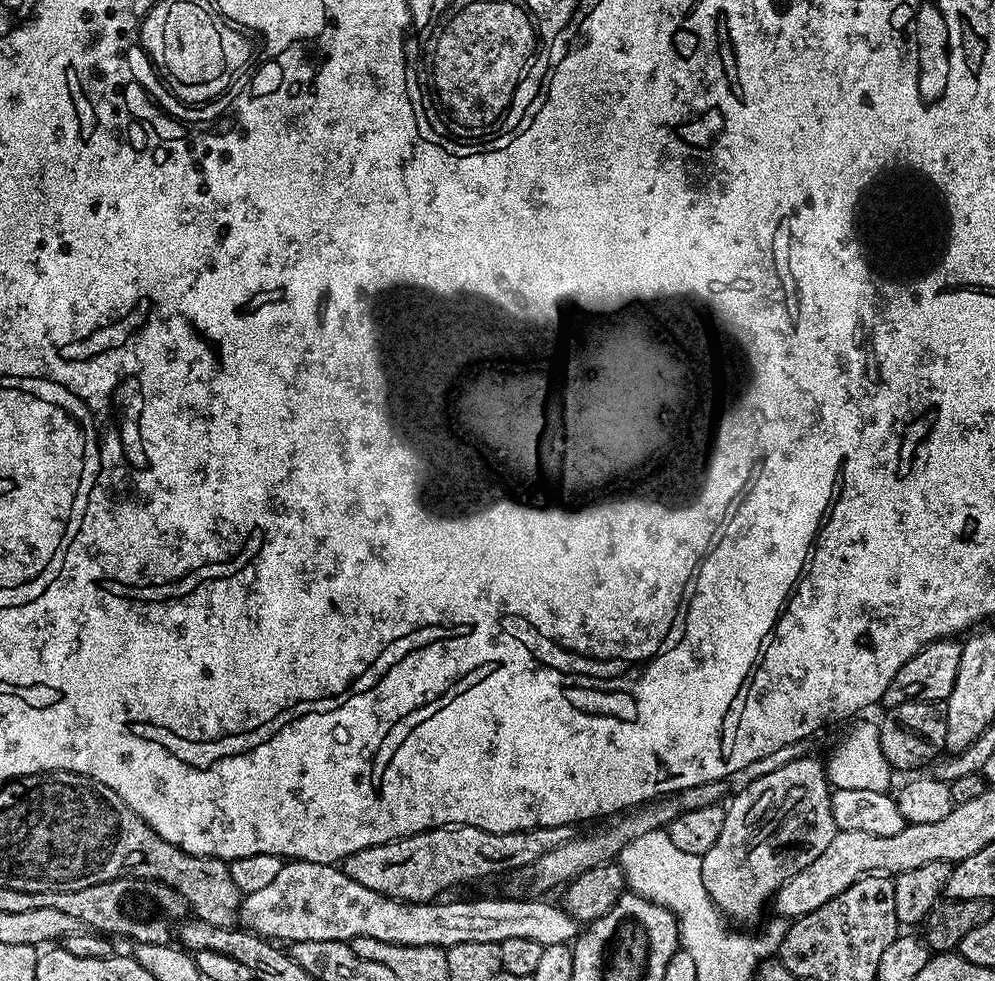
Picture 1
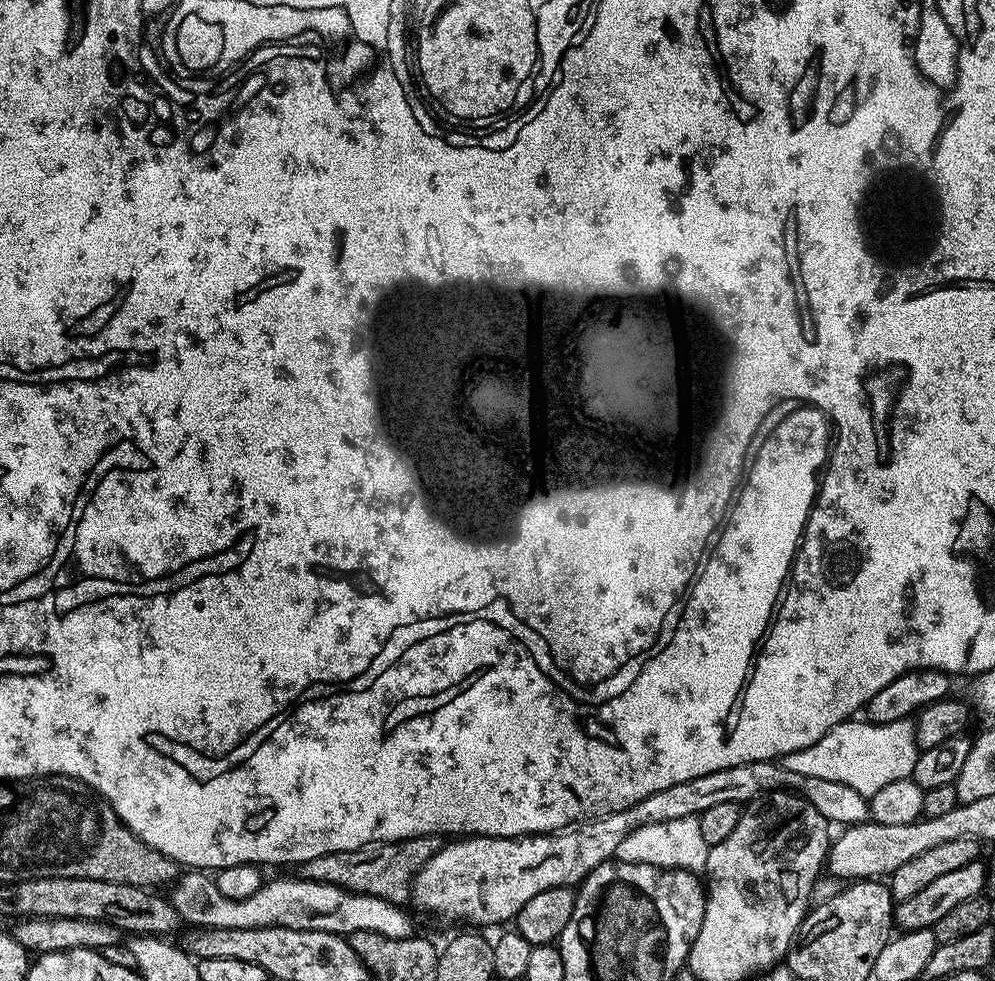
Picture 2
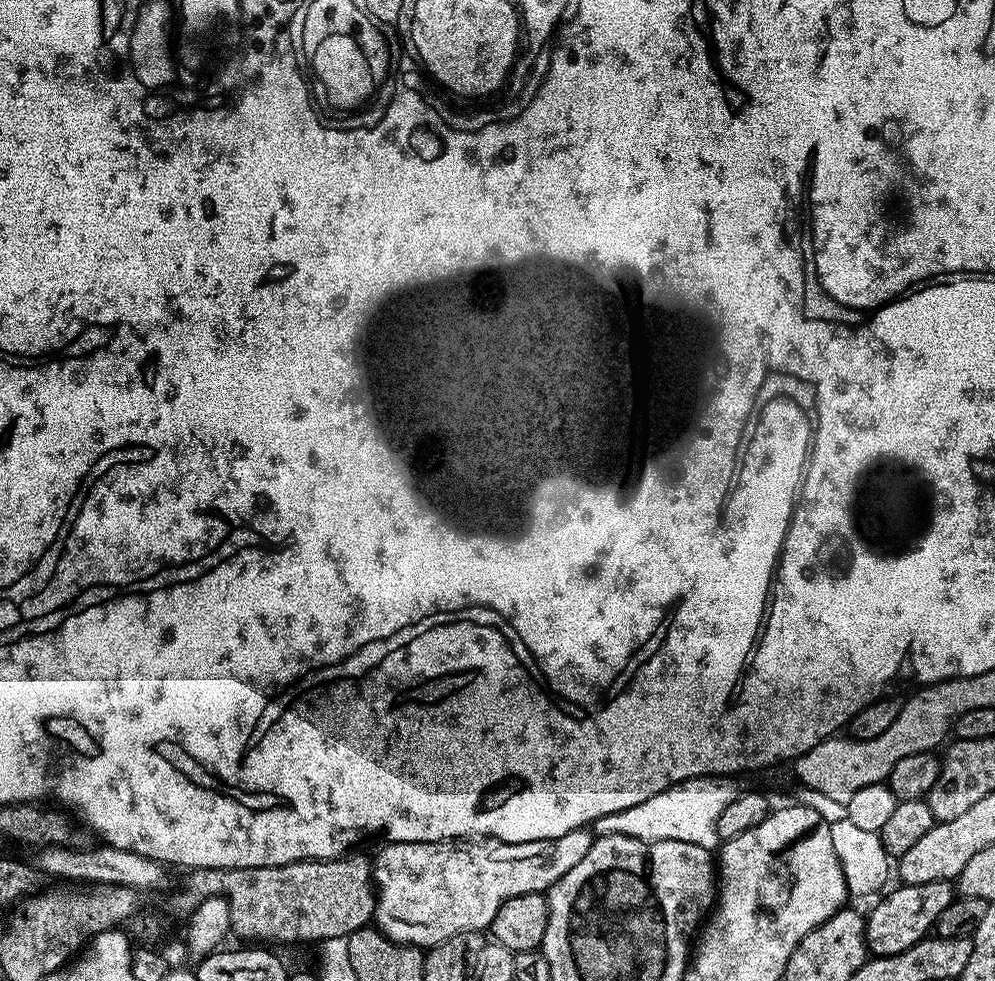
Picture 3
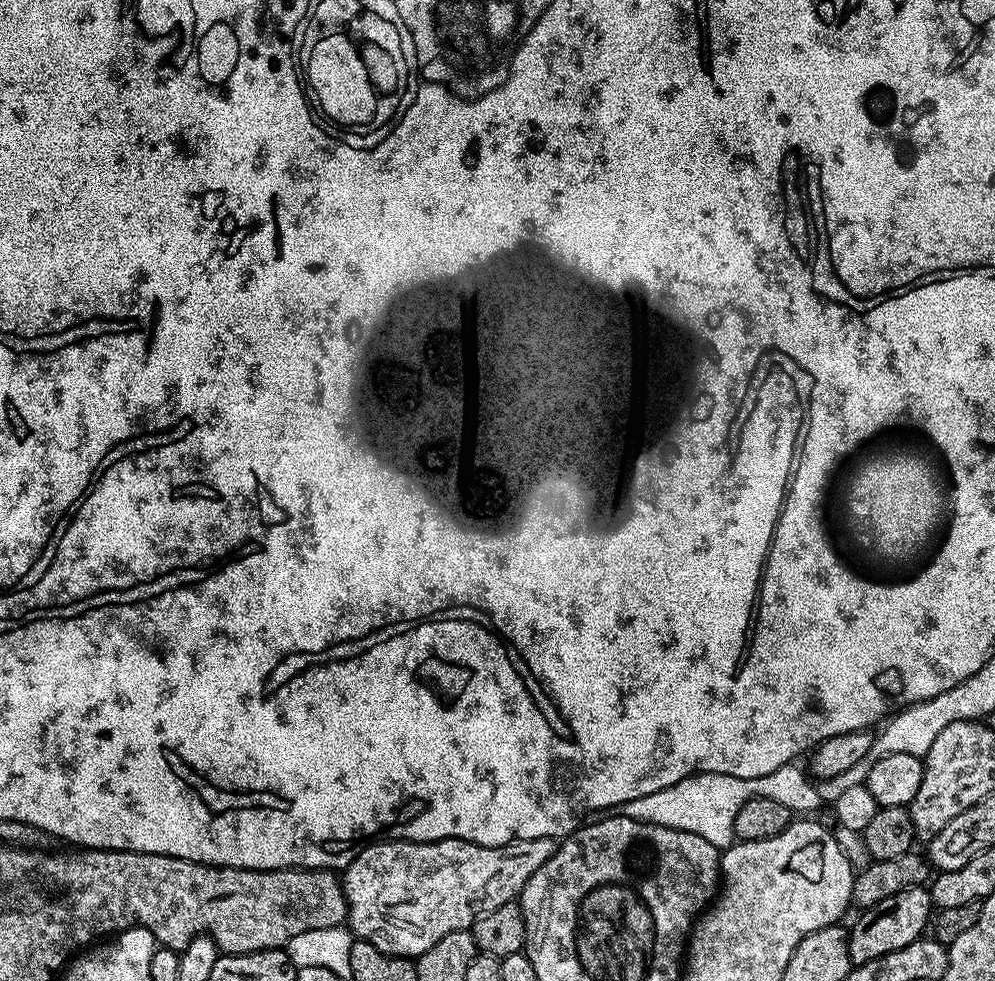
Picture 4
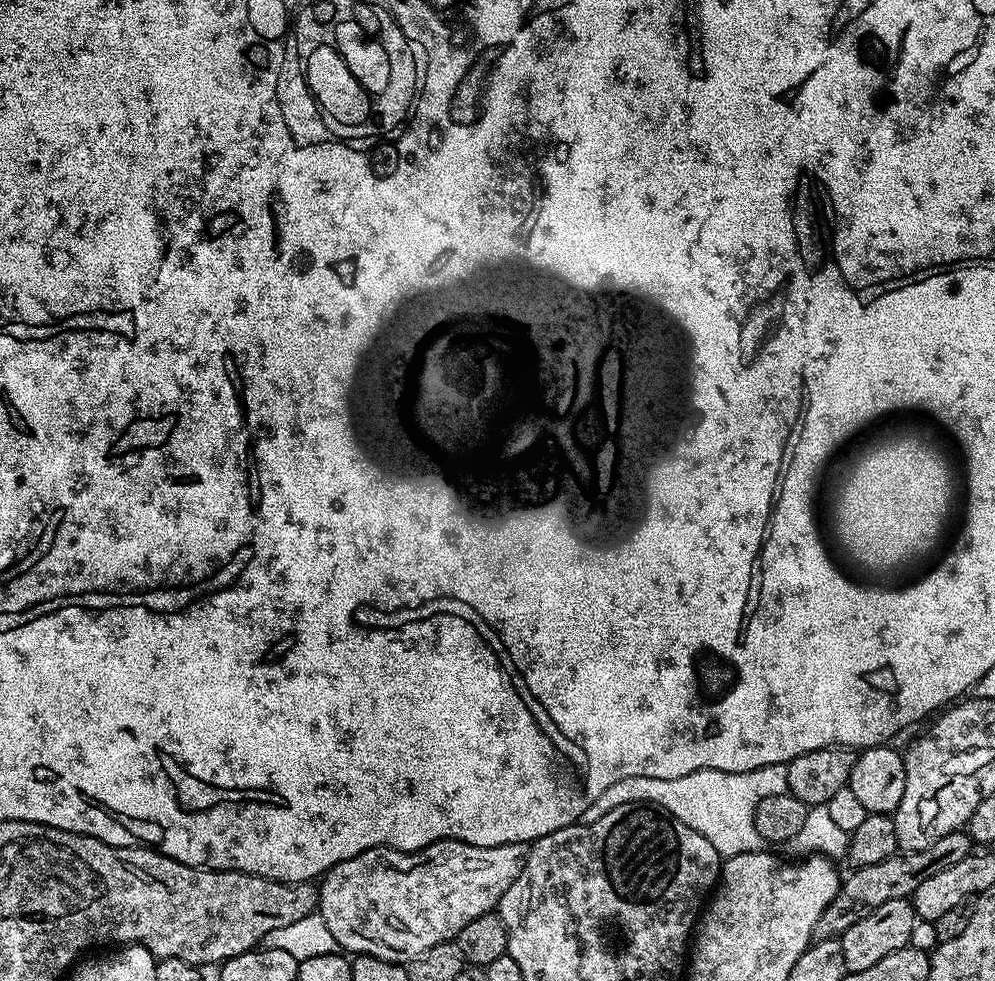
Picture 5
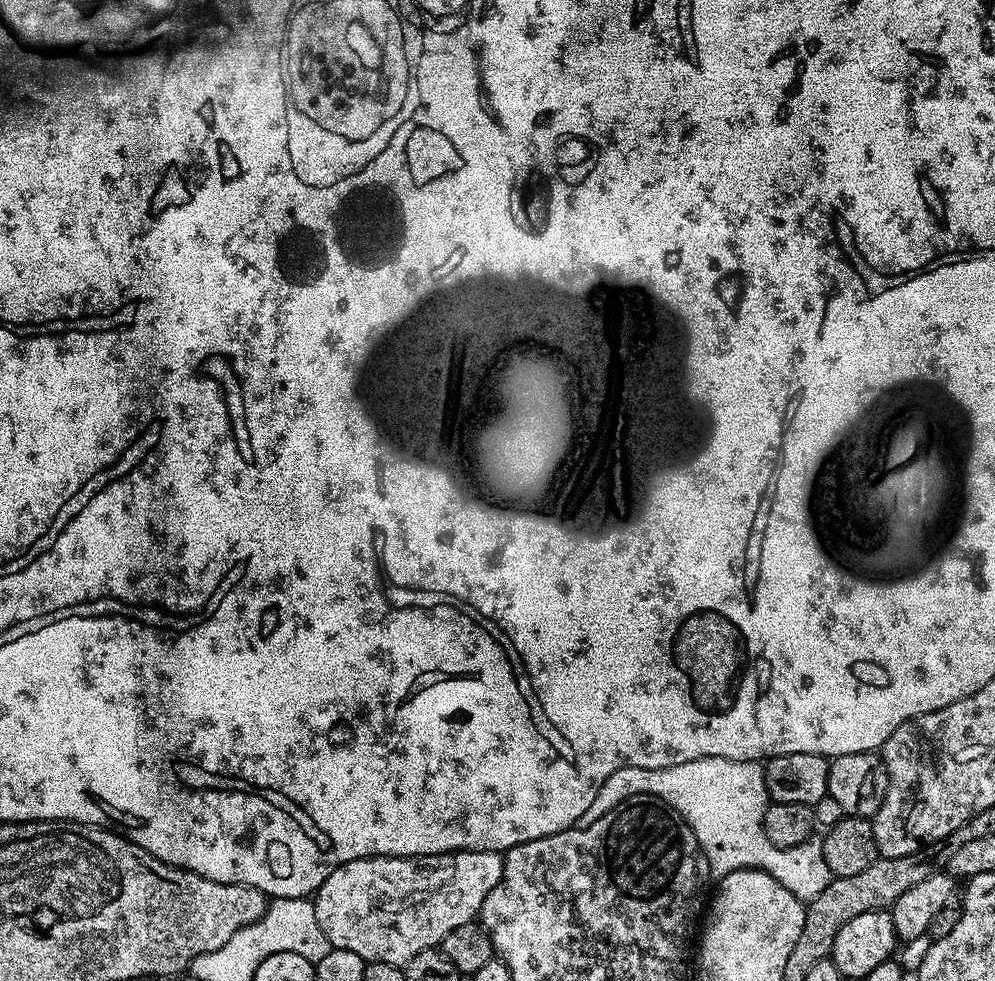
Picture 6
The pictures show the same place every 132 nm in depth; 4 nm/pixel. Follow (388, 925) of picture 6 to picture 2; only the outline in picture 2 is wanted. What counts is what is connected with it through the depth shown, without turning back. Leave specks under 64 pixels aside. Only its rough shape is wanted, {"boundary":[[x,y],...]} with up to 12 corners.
{"boundary":[[746,762],[567,830],[445,843],[418,907],[492,924],[579,885],[642,824],[797,793],[829,825],[869,823],[842,782]]}

